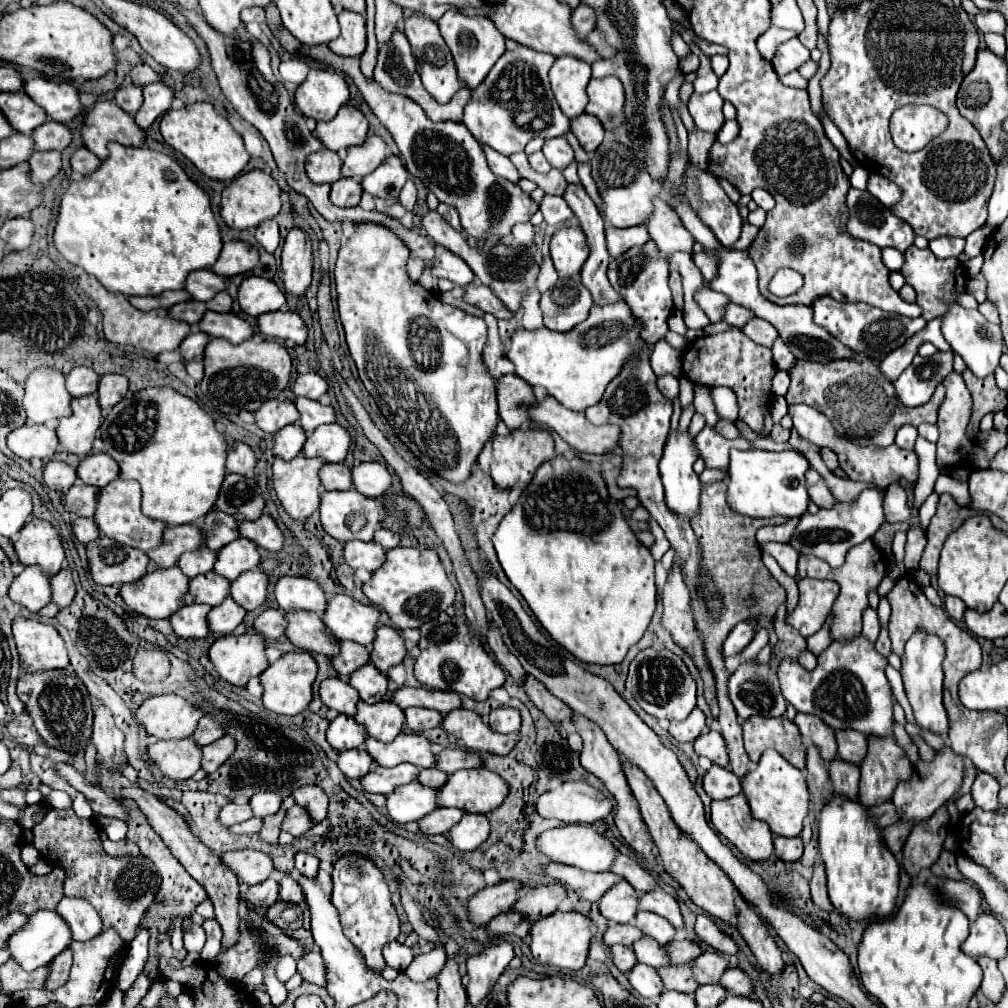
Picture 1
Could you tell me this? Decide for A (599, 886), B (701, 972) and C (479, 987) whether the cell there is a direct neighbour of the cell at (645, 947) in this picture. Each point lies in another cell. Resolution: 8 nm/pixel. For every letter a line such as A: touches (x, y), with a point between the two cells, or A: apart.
A: apart
B: apart
C: apart

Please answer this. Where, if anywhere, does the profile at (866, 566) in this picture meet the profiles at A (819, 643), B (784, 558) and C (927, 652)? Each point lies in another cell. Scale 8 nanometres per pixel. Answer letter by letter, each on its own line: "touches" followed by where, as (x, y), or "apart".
A: touches (829, 631)
B: touches (797, 566)
C: apart

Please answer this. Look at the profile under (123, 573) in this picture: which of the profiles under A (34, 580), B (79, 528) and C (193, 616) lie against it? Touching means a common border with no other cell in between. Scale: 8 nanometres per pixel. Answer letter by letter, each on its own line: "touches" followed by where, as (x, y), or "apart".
A: apart
B: touches (92, 540)
C: apart

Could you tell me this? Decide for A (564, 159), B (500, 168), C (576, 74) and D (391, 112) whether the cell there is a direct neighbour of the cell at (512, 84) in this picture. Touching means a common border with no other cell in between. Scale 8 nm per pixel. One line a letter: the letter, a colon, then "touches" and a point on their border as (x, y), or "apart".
A: touches (554, 137)
B: touches (495, 150)
C: touches (553, 94)
D: touches (470, 133)

